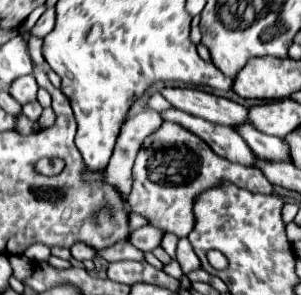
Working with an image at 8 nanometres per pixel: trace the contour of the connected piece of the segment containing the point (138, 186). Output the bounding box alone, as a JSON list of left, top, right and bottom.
[130,121,272,237]

